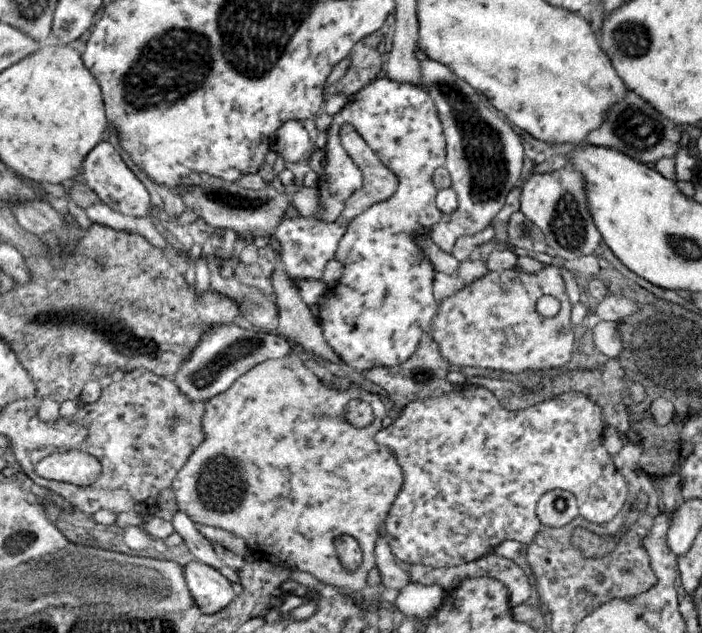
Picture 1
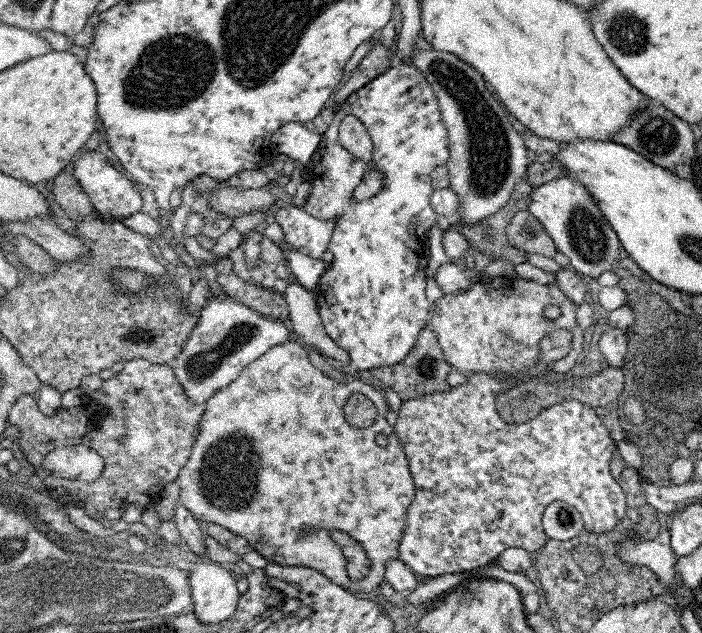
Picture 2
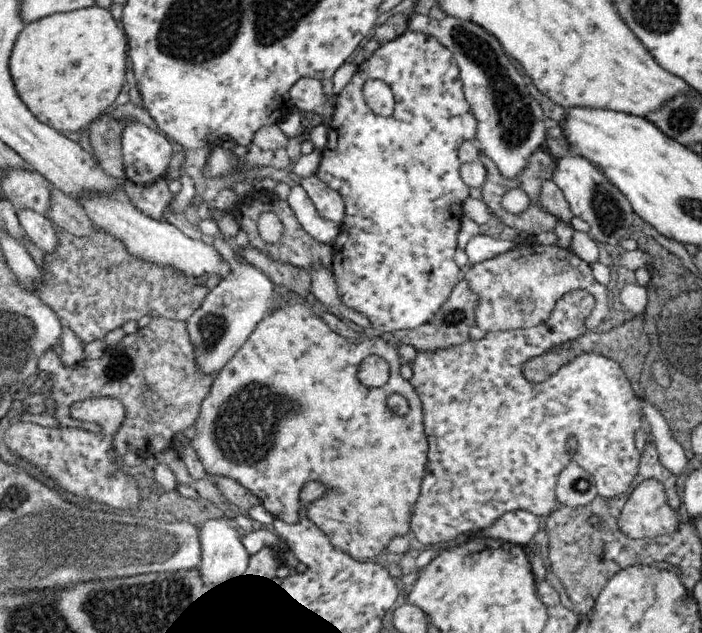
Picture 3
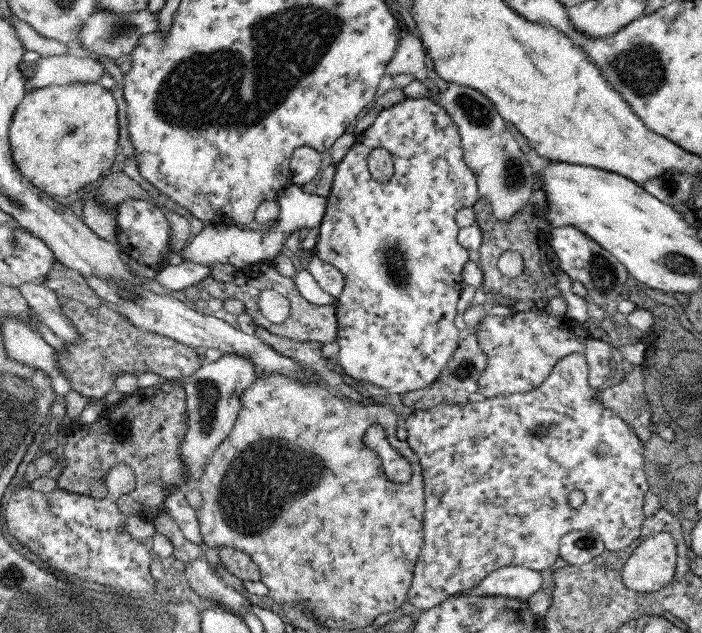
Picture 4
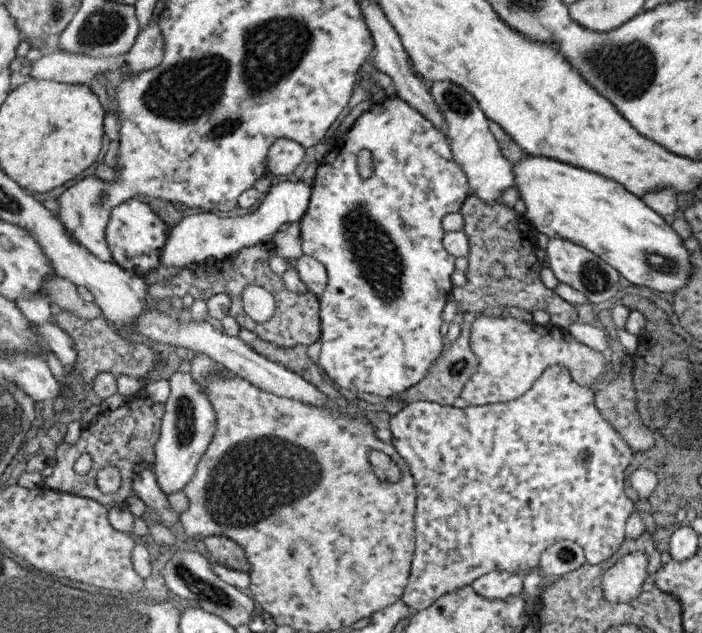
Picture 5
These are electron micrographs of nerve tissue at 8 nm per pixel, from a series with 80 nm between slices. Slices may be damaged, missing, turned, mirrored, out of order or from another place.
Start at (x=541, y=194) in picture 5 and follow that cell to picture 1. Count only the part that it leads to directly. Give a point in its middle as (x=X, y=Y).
(x=671, y=242)

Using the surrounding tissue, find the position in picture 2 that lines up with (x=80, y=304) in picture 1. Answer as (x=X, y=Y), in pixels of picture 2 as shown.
(x=68, y=299)

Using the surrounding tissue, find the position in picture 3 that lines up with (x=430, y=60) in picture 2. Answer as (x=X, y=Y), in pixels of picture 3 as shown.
(x=450, y=28)

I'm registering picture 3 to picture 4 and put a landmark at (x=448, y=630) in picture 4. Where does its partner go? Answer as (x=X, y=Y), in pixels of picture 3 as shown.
(x=454, y=568)

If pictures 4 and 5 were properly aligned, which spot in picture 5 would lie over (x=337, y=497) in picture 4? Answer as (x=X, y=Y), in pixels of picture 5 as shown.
(x=324, y=497)

